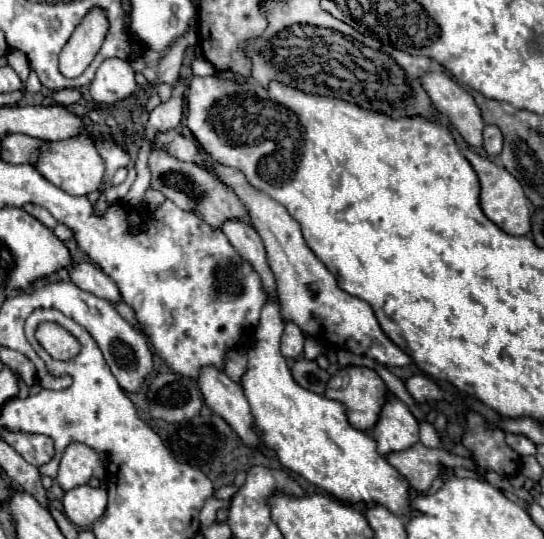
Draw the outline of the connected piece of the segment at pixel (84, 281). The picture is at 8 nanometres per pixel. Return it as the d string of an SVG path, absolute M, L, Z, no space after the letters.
M92 263L76 265L74 271L70 273L70 279L74 285L78 285L80 289L84 289L84 291L100 297L100 299L106 299L110 303L122 301L122 295L118 291L116 283L106 273L102 273L102 269L98 269Z

